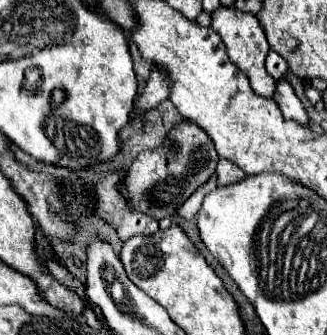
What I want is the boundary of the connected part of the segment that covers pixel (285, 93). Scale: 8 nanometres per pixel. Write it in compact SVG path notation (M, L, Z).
M278 79L276 81L276 97L272 97L272 99L278 103L278 107L280 107L280 111L284 113L286 119L294 119L302 125L308 123L308 115L304 111L304 105L296 97L296 93L294 93L292 85L288 83L288 79Z

